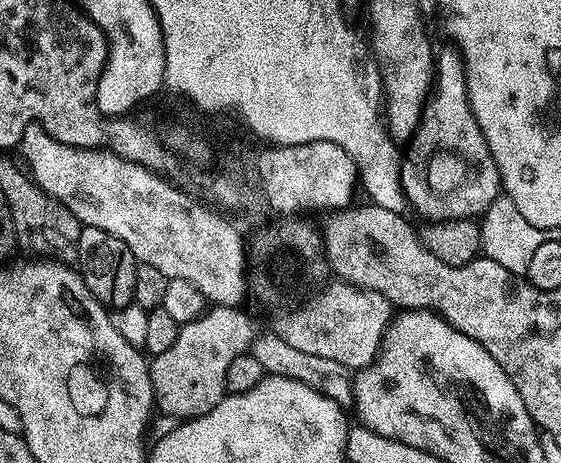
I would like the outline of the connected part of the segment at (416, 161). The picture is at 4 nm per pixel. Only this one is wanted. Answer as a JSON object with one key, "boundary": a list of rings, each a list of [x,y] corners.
{"boundary":[[[454,46],[438,48],[434,56],[435,77],[431,94],[423,105],[423,116],[419,118],[419,126],[415,128],[406,148],[407,156],[399,167],[399,185],[406,206],[411,206],[427,223],[449,223],[454,219],[475,219],[482,216],[489,205],[501,194],[499,170],[489,153],[489,147],[477,119],[469,105],[467,82],[463,57]]]}

